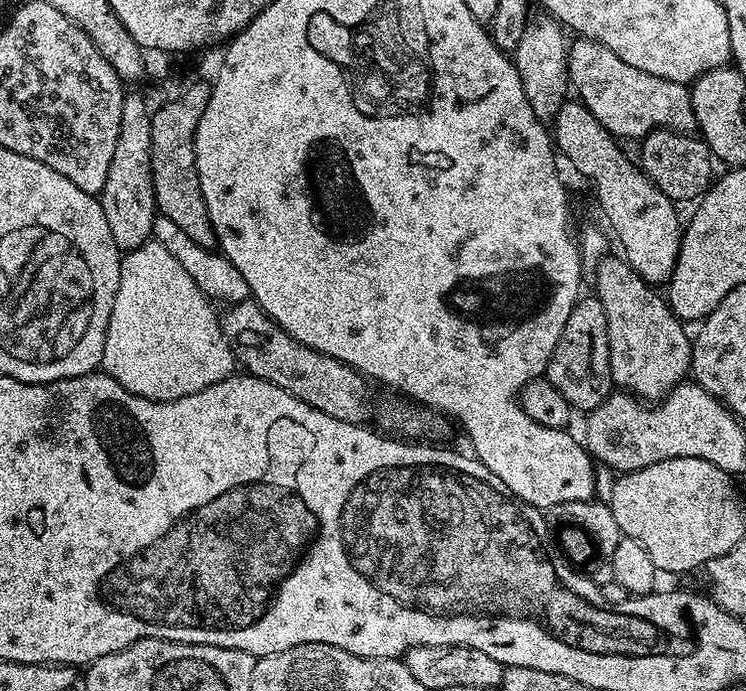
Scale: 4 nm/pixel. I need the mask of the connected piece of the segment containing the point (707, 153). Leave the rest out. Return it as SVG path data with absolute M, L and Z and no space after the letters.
M656 128L639 141L640 157L638 163L643 172L673 202L680 200L699 201L700 197L712 187L712 164L714 157L708 143L699 135L672 131L671 128Z

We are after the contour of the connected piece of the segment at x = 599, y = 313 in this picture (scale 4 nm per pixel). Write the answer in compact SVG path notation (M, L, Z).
M594 294L581 295L570 310L570 318L566 318L562 338L558 338L558 346L548 363L546 378L577 413L592 412L612 395L614 385L608 361L606 310L602 310L602 302Z

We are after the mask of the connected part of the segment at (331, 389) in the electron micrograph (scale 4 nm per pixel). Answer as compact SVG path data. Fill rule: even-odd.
M251 298L231 305L227 311L220 316L220 329L237 365L247 375L262 378L294 394L294 398L314 406L314 410L322 410L322 414L330 414L330 418L351 424L369 423L372 416L370 384L355 368L290 338Z

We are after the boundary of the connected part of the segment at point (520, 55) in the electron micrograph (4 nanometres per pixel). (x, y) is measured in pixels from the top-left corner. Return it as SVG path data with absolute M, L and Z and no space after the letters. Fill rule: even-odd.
M547 14L533 19L527 25L521 40L514 51L514 63L522 78L522 90L526 90L526 98L538 119L545 122L555 121L558 110L569 99L570 85L568 78L569 45L565 42L565 29L559 20Z

